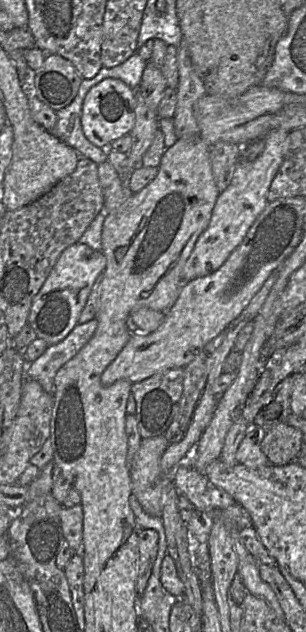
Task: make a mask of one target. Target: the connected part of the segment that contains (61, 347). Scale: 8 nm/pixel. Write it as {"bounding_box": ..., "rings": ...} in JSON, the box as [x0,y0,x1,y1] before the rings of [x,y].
{"bounding_box":[25,318,97,394],"rings":[[[95,318],[84,324],[77,324],[64,340],[49,345],[38,359],[27,364],[25,379],[39,382],[46,392],[53,394],[54,379],[58,370],[92,338],[97,325]]]}

